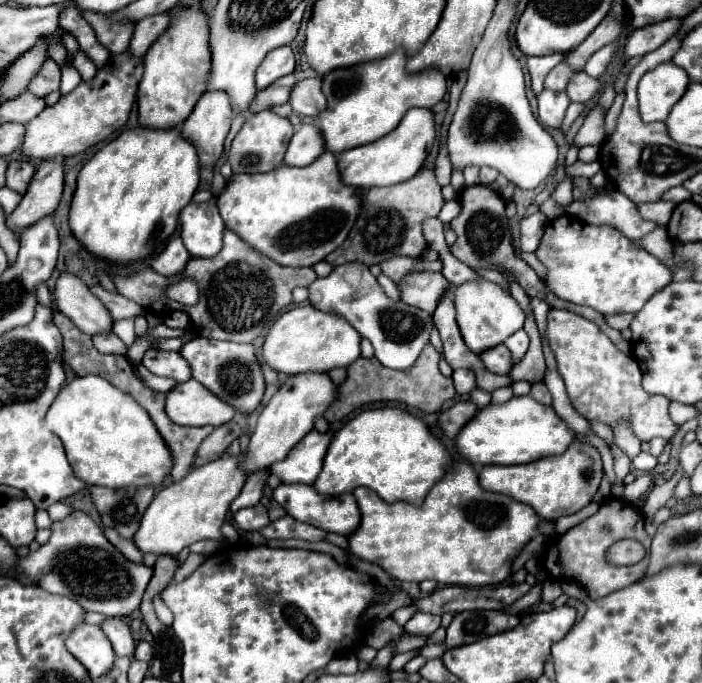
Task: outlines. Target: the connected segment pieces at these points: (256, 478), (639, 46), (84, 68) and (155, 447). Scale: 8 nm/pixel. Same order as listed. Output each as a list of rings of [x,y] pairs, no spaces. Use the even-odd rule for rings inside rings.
[[[255,472],[255,474],[251,474],[251,476],[247,478],[247,482],[245,482],[241,494],[231,502],[231,508],[229,508],[229,510],[235,514],[235,512],[241,510],[241,508],[255,506],[255,504],[261,500],[265,478],[267,478],[267,474],[263,474],[263,472]]]
[[[673,18],[673,20],[663,20],[657,24],[645,26],[641,30],[635,30],[633,36],[629,36],[629,40],[625,42],[625,48],[623,48],[625,60],[633,56],[645,56],[647,52],[653,52],[655,48],[659,48],[663,42],[667,42],[675,34],[679,22],[681,20]]]
[[[77,50],[77,54],[73,56],[73,66],[81,72],[83,80],[91,80],[97,72],[97,66],[93,64],[93,60],[89,60],[89,56],[85,56],[85,52]]]
[[[99,376],[69,382],[51,404],[47,426],[61,438],[77,478],[89,486],[115,488],[117,484],[117,488],[127,488],[153,484],[157,488],[173,468],[173,456],[169,456],[165,440],[153,428],[149,414],[129,394],[119,392]]]

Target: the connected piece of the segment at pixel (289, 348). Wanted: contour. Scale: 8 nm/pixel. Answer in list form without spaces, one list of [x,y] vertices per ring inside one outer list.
[[[299,306],[281,314],[281,318],[271,326],[265,344],[263,356],[271,368],[283,374],[299,374],[307,370],[329,372],[339,366],[353,364],[361,354],[361,336],[359,332],[343,318],[333,312],[321,312],[315,306]]]

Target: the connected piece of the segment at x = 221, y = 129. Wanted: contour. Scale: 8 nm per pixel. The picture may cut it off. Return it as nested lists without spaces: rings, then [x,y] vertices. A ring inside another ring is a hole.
[[[205,92],[185,120],[181,134],[189,140],[199,154],[199,164],[215,166],[223,154],[223,144],[231,126],[231,106],[225,92]]]

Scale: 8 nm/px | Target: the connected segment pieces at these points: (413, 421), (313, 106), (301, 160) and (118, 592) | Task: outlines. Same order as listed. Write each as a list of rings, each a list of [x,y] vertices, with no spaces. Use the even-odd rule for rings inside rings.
[[[371,408],[359,412],[333,434],[323,470],[313,488],[323,496],[341,496],[365,486],[375,490],[385,502],[407,500],[421,504],[433,484],[443,478],[449,462],[445,446],[431,436],[421,418],[399,408]]]
[[[321,78],[299,80],[291,92],[289,104],[299,116],[319,116],[325,110],[325,94],[321,92]]]
[[[303,124],[291,138],[285,162],[289,166],[307,166],[325,152],[325,140],[315,124]]]
[[[79,510],[59,522],[53,522],[49,542],[37,552],[31,552],[27,558],[21,558],[19,570],[35,578],[43,590],[69,596],[85,610],[113,618],[129,616],[139,608],[143,592],[153,576],[151,566],[125,560],[125,556],[121,556],[121,552],[117,552],[117,548],[113,548],[113,544],[105,538],[101,526]]]

